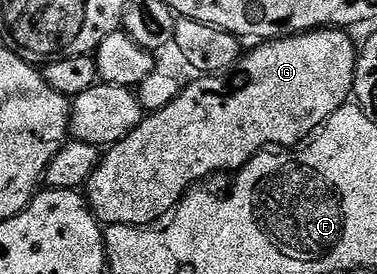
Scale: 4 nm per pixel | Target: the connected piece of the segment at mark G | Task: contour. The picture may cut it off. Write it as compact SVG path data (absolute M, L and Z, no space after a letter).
M330 28L327 30L312 30L306 34L296 34L290 38L275 38L262 41L253 51L246 53L237 59L237 62L223 74L207 74L194 77L194 82L184 87L181 95L167 108L146 113L141 123L137 125L126 138L119 140L115 145L104 151L100 164L89 178L83 193L97 221L105 226L143 226L152 227L162 220L168 219L173 211L177 209L181 199L194 189L204 178L217 174L220 170L236 172L246 166L256 154L262 153L266 148L296 148L306 141L321 125L328 120L340 106L346 105L354 97L353 81L357 71L357 55L359 53L358 43L348 38L346 31L341 28Z

